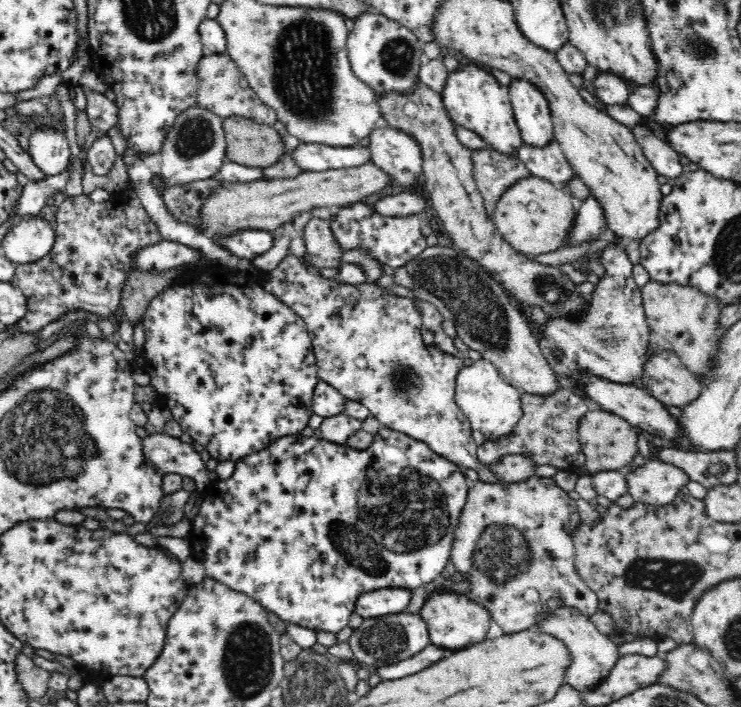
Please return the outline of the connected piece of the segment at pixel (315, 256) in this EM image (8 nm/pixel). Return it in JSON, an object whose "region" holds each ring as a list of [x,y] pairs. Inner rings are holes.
{"region":[[[312,218],[301,233],[310,262],[318,269],[340,268],[346,251],[342,249],[330,228],[330,222]]]}

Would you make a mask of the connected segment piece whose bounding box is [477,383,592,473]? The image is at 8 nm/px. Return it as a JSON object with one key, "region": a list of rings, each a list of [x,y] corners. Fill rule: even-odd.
{"region":[[[562,384],[553,393],[523,392],[523,410],[520,420],[509,435],[497,439],[486,439],[477,449],[477,458],[482,465],[490,468],[492,463],[507,455],[526,455],[536,465],[550,464],[562,472],[577,473],[585,463],[585,455],[579,441],[578,427],[582,417],[591,409],[591,403],[567,384]]]}

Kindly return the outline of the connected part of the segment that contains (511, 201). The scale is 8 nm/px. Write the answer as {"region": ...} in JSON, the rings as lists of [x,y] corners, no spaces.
{"region":[[[536,176],[516,182],[498,200],[492,220],[503,240],[530,258],[565,248],[575,222],[576,202],[569,188],[561,188]]]}

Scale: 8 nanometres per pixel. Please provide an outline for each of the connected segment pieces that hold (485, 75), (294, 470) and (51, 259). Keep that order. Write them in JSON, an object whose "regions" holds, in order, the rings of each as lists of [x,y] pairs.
{"regions":[[[[474,62],[460,64],[459,68],[448,73],[448,78],[441,92],[441,97],[449,117],[458,126],[464,126],[479,134],[495,151],[514,155],[515,150],[523,144],[522,137],[513,113],[508,86],[502,85],[489,70]]],[[[386,426],[373,435],[372,444],[366,450],[355,450],[350,445],[336,444],[314,436],[304,437],[300,433],[283,436],[267,447],[256,454],[240,458],[235,462],[230,478],[214,479],[198,494],[198,512],[191,520],[191,530],[187,538],[191,544],[190,558],[203,564],[208,578],[217,580],[236,592],[246,593],[286,622],[332,634],[337,634],[348,626],[348,620],[355,611],[356,599],[361,594],[381,588],[403,588],[411,591],[441,579],[442,570],[450,560],[455,528],[465,507],[470,484],[463,468],[458,464],[433,452],[430,445]]],[[[134,186],[124,191],[112,193],[108,201],[94,203],[89,195],[65,196],[64,201],[56,210],[56,242],[50,253],[44,258],[30,264],[15,264],[15,273],[11,283],[19,288],[28,299],[28,313],[12,327],[6,327],[9,337],[19,337],[24,333],[38,332],[44,326],[66,317],[75,311],[84,311],[96,317],[109,319],[119,310],[122,292],[126,286],[128,272],[134,270],[134,259],[145,247],[156,245],[165,239],[158,231],[158,225],[150,218],[135,193]]]]}

